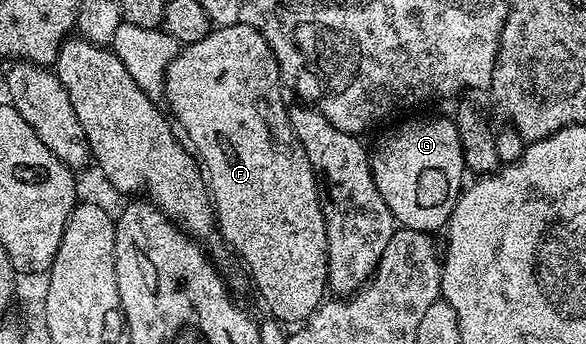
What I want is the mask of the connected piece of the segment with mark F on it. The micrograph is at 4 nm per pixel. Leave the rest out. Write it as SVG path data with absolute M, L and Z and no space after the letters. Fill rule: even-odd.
M225 24L223 26L213 27L206 34L206 38L198 38L198 42L186 44L181 47L174 62L166 70L164 79L163 99L168 100L172 107L171 115L176 115L175 123L184 127L183 135L188 135L187 143L191 151L198 157L203 171L206 173L206 183L209 193L212 197L212 206L216 213L216 227L227 247L233 253L236 252L244 259L244 264L248 267L248 272L252 275L252 280L256 283L256 292L264 299L266 307L272 311L271 315L281 322L296 320L295 322L307 321L308 317L320 307L326 296L328 286L328 259L326 258L326 241L324 241L324 227L320 221L319 208L316 207L316 194L312 184L312 167L310 158L304 152L304 147L298 142L294 134L292 124L288 121L286 103L284 96L280 93L282 81L280 79L280 67L262 34L254 30L254 26L245 24Z

